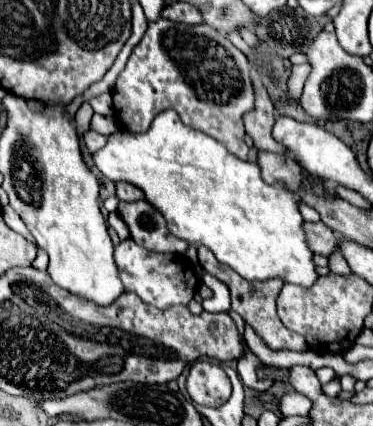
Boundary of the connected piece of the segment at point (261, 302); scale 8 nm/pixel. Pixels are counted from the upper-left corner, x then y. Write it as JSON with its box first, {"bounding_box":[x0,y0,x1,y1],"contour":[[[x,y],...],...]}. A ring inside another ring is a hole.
{"bounding_box":[198,246,306,352],"contour":[[[198,246],[198,262],[200,266],[216,276],[220,282],[224,282],[230,290],[230,298],[232,298],[232,310],[238,312],[242,316],[244,322],[248,322],[262,338],[264,342],[272,348],[272,350],[298,350],[298,352],[304,352],[306,350],[306,340],[304,336],[284,328],[284,324],[280,322],[278,314],[276,314],[276,296],[284,284],[282,278],[270,278],[270,280],[254,280],[254,282],[248,282],[244,278],[240,278],[240,274],[236,274],[230,266],[224,266],[220,262],[216,262],[216,258],[212,258],[212,252],[210,250],[204,250],[204,246]]]}

